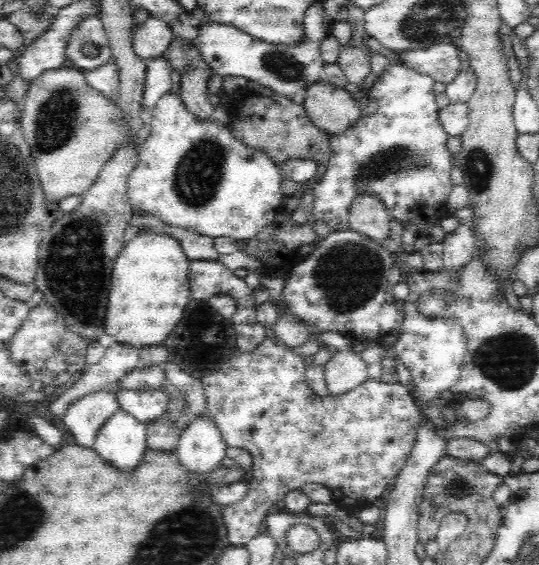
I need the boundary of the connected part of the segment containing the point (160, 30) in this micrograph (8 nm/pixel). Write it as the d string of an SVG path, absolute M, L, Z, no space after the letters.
M152 17L141 26L137 25L132 37L134 52L144 61L159 60L168 50L174 33L160 18Z

